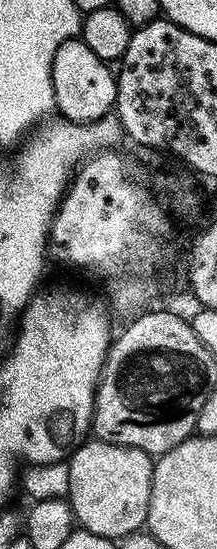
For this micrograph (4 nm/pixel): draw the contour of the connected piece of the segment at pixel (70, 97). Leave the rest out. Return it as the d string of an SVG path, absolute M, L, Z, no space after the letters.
M81 38L62 42L52 67L55 111L75 124L89 124L109 115L116 106L116 72L108 68L109 61L98 58Z

